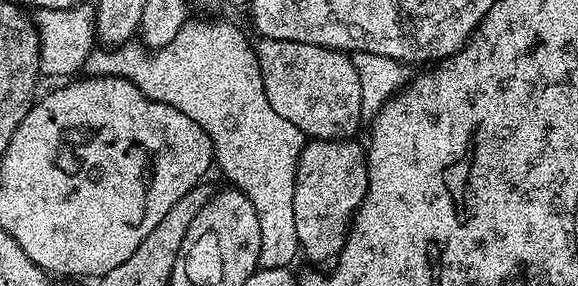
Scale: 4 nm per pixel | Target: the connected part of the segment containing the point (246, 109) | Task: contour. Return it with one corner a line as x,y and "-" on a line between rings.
189,20
171,43
155,51
149,51
140,43
109,49
100,47
86,59
84,69
98,77
126,77
148,97
182,111
182,115
190,115
190,119
210,135
218,169
220,165
221,171
232,180
229,182
247,195
250,203
254,203
254,211
258,211
258,227
262,227
259,268
287,269
293,264
291,261
300,253
298,231
294,227
296,164
306,137
294,123
270,107
260,74
260,58
253,42
244,38
243,31
234,22

